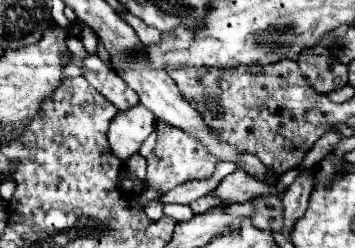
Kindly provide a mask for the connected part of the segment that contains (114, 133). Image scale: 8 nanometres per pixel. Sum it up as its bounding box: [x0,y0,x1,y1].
[108,104,156,162]

